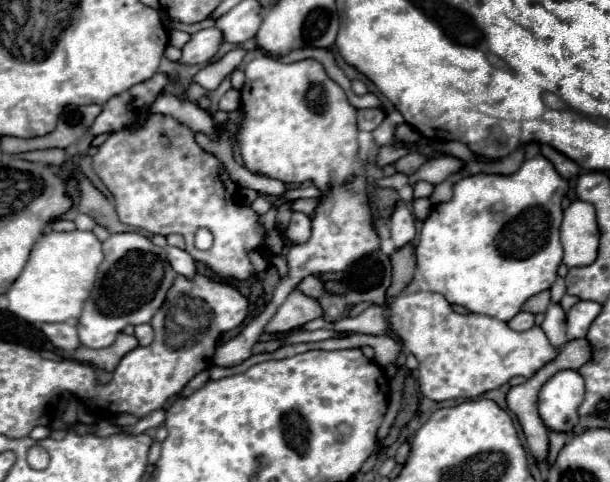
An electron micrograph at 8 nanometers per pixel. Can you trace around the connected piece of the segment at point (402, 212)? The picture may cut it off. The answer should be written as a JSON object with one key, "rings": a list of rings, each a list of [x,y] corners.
{"rings":[[[399,202],[393,216],[391,216],[391,239],[395,244],[395,248],[403,248],[405,244],[413,242],[415,238],[415,224],[413,224],[413,214],[409,212],[409,208],[405,206],[405,202]]]}

